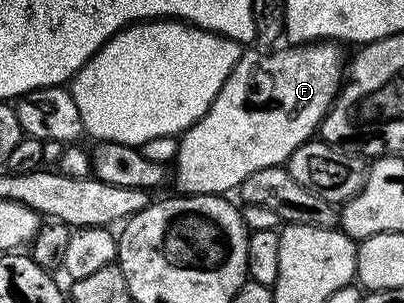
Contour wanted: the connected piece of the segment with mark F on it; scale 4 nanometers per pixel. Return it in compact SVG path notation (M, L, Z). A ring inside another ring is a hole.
M293 43L288 47L290 49L277 49L274 53L242 52L239 63L233 68L231 75L223 83L219 95L215 95L215 99L211 103L209 110L207 110L193 126L180 134L177 143L175 181L177 177L177 185L181 188L178 190L180 190L182 194L215 193L218 195L225 195L230 191L236 191L243 183L243 179L247 179L247 175L252 175L254 171L263 171L263 167L285 165L289 157L295 151L295 147L299 147L305 141L314 140L315 134L321 128L321 120L327 115L327 111L332 107L333 100L336 99L337 93L341 89L343 78L347 73L347 61L346 58L341 58L341 53L337 50L340 48L333 43Z

